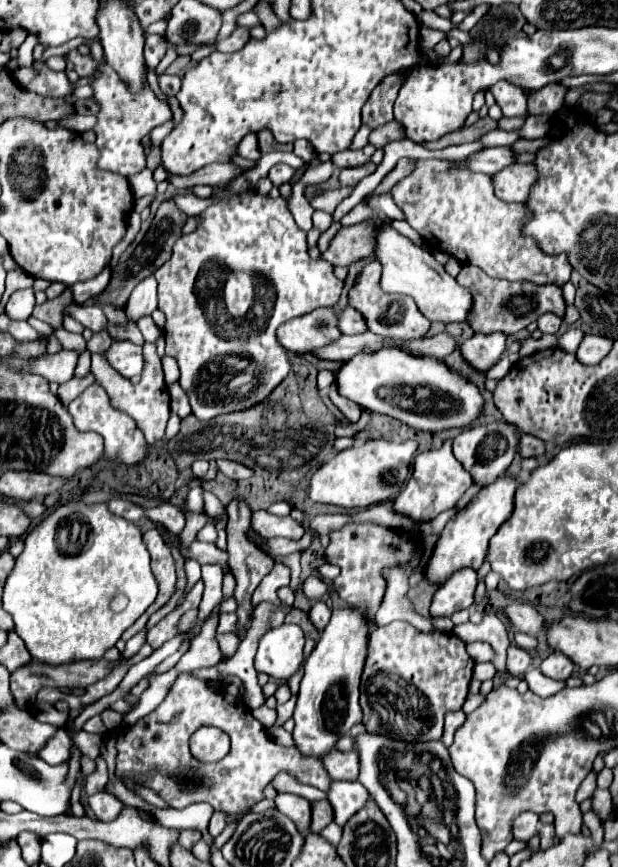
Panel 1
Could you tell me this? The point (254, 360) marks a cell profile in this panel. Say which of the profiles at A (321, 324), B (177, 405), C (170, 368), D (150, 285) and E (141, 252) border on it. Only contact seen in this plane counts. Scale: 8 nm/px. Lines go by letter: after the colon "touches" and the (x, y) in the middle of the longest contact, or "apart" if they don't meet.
A: touches (294, 318)
B: touches (186, 395)
C: touches (177, 365)
D: touches (157, 290)
E: touches (170, 256)

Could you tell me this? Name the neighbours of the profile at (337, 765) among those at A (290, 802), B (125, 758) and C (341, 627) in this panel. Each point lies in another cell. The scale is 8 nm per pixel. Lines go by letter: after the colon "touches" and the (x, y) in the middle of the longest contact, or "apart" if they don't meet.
A: apart
B: touches (326, 770)
C: touches (328, 753)

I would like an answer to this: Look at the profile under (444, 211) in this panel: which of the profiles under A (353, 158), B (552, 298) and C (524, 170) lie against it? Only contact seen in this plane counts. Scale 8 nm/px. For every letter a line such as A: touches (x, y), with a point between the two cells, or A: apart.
A: apart
B: touches (484, 272)
C: touches (499, 197)

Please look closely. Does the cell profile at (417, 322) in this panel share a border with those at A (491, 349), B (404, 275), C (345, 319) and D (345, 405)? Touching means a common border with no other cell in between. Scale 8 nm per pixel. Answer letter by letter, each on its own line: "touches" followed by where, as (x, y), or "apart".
A: apart
B: touches (399, 293)
C: touches (361, 314)
D: apart

